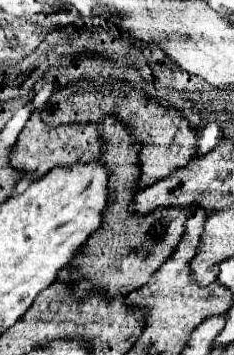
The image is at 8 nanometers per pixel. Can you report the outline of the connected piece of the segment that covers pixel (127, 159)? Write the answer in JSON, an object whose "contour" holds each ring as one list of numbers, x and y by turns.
{"contour":[[106,116,106,120,102,122,102,138,106,140,106,150,104,150,104,154,102,154,102,162,106,162,108,164,108,168,110,168,110,196,108,196,108,208,106,208,106,212,104,212,104,220,102,220,102,226,88,238,88,242,84,244,84,248,82,248,82,252,72,260,72,266,76,268,76,274,72,276,72,280,78,284,78,286,84,286,84,288,80,288,80,290,104,290,108,296,118,296,118,294,128,294,128,292,132,292,132,290,136,290,136,288,140,288,142,284,146,284,148,280,150,280,150,276,164,264,164,260,168,260,170,258,170,254,174,252,174,248,178,246,178,240,182,238,182,232,184,232,184,228,186,228,186,220,190,218,190,214,194,212,194,208,198,208,198,206,192,206,192,208,158,208,158,212,150,212,150,216,130,216,130,204,134,202,134,194,138,192,138,188,134,188,134,180,138,180,138,144,134,144,134,132,130,132,130,128,126,128,120,120,118,120,118,116]]}

